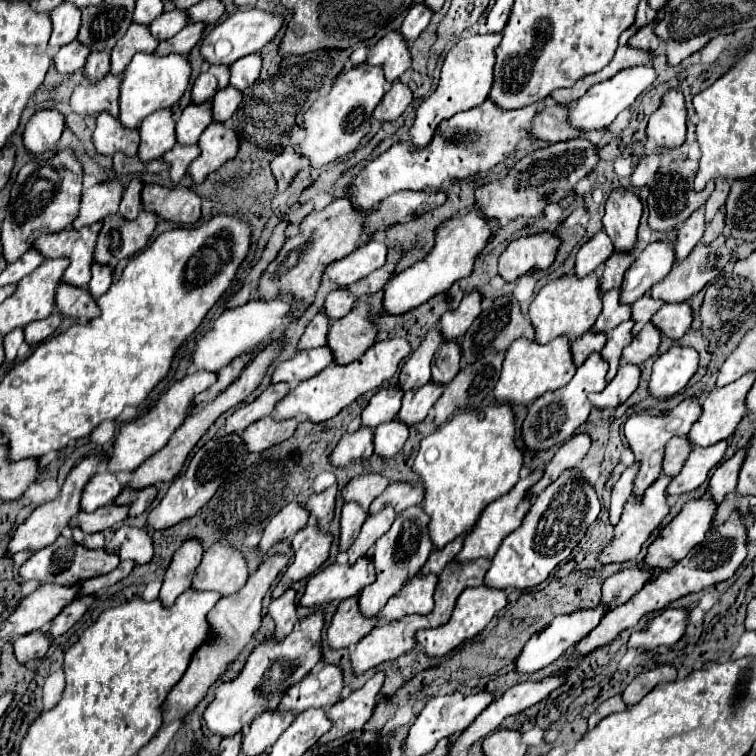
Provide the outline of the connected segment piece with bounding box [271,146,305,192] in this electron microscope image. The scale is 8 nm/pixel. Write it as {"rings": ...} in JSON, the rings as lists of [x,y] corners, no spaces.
{"rings":[[[287,146],[283,150],[283,154],[279,154],[273,162],[271,162],[271,170],[277,178],[277,190],[283,192],[287,190],[287,186],[291,184],[291,180],[295,178],[295,174],[301,168],[301,162],[305,162],[305,158],[291,146]]]}

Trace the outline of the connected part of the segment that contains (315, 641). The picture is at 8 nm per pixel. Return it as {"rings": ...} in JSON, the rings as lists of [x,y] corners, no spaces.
{"rings":[[[315,612],[305,620],[299,620],[293,632],[285,640],[281,642],[271,640],[257,646],[251,652],[243,672],[235,680],[217,686],[215,700],[207,706],[203,714],[207,728],[223,738],[231,738],[237,736],[243,730],[243,726],[251,724],[259,714],[267,710],[275,710],[283,698],[283,692],[289,690],[295,682],[301,682],[301,678],[305,678],[309,670],[319,662],[321,630],[323,630],[323,616],[321,612]]]}

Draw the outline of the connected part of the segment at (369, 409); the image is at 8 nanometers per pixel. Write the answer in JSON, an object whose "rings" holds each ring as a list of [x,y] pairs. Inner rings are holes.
{"rings":[[[397,386],[391,388],[381,388],[365,406],[361,412],[361,426],[381,426],[385,422],[391,422],[401,406],[403,392]]]}

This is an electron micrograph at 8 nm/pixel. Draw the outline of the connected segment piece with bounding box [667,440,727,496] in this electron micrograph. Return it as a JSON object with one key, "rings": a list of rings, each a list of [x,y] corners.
{"rings":[[[727,440],[717,442],[715,446],[705,446],[705,448],[697,446],[687,458],[683,470],[671,480],[667,494],[679,496],[699,488],[705,482],[705,476],[709,474],[709,470],[721,462],[721,458],[725,456],[725,450],[727,450]]]}

